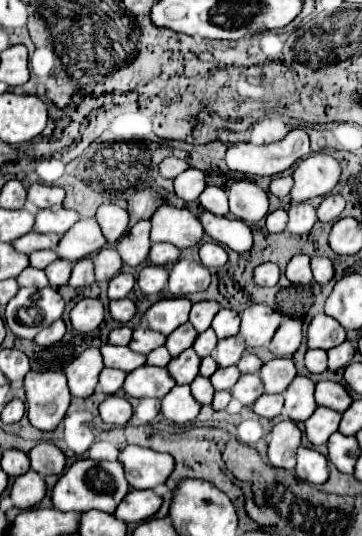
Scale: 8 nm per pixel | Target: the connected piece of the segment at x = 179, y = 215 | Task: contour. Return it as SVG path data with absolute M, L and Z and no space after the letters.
M161 205L151 217L151 243L173 243L175 247L193 247L205 235L199 219L187 209Z

